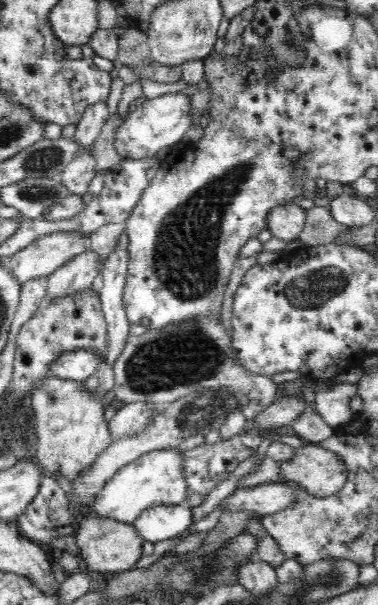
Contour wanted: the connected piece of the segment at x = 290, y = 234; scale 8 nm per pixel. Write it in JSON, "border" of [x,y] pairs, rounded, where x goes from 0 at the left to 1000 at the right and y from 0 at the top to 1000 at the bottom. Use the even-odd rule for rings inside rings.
{"border":[[[733,339],[712,349],[704,360],[704,377],[720,390],[754,400],[786,395],[807,370],[807,347],[791,339]]]}

